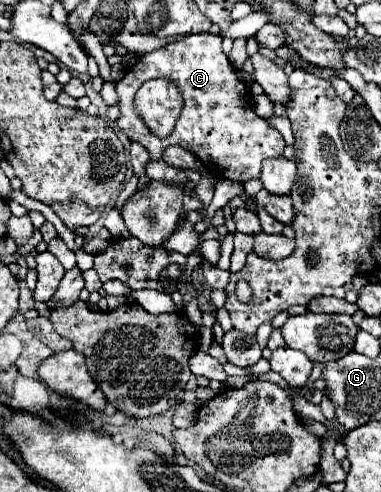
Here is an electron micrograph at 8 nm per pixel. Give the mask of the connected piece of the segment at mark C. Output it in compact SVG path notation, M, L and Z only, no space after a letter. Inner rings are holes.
M200 33L184 37L180 41L168 43L162 49L142 55L134 67L126 69L124 79L116 83L116 91L120 97L122 117L114 121L114 125L130 139L142 143L150 151L152 159L160 159L166 147L180 145L192 151L214 177L244 183L248 179L260 177L260 165L264 159L280 157L284 151L286 143L282 135L272 129L266 119L254 113L250 93L246 85L236 79L236 71L226 59L226 53L222 51L222 37L218 35ZM152 77L174 79L186 99L186 107L166 139L156 139L156 135L150 133L133 104L138 87Z

